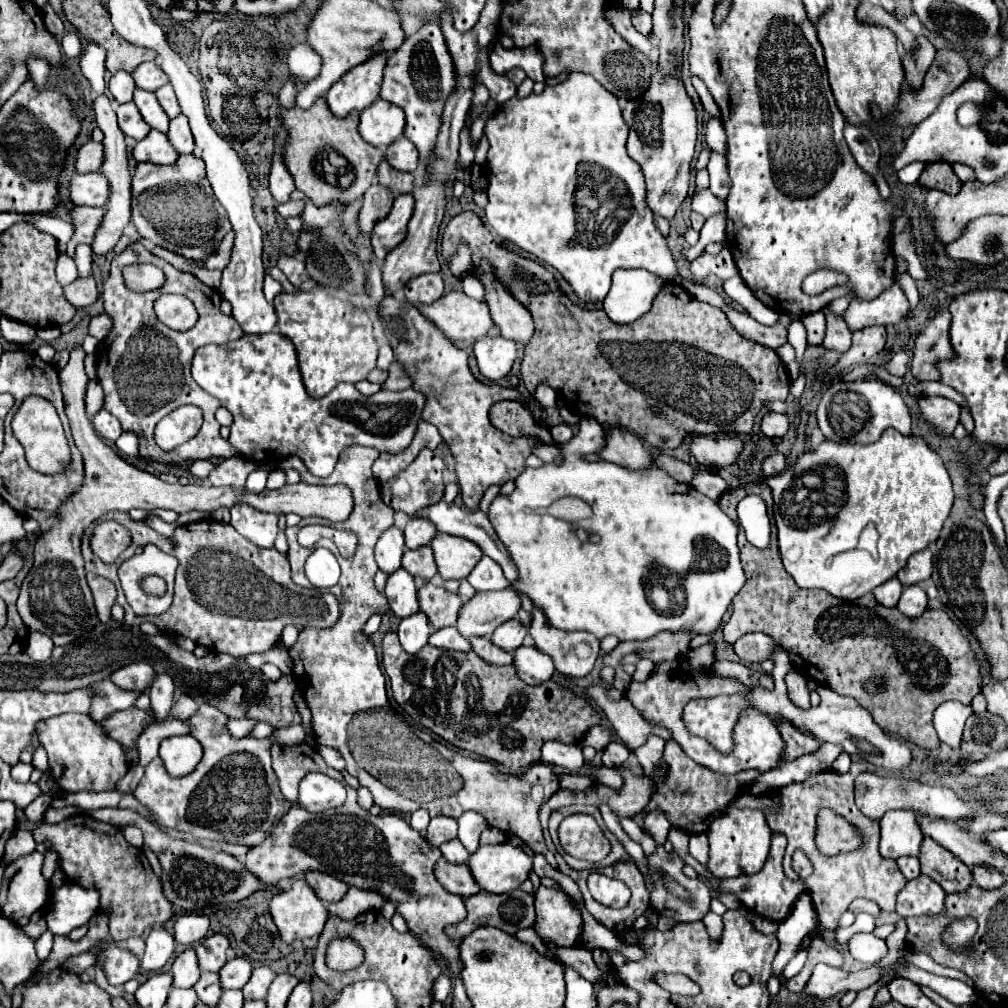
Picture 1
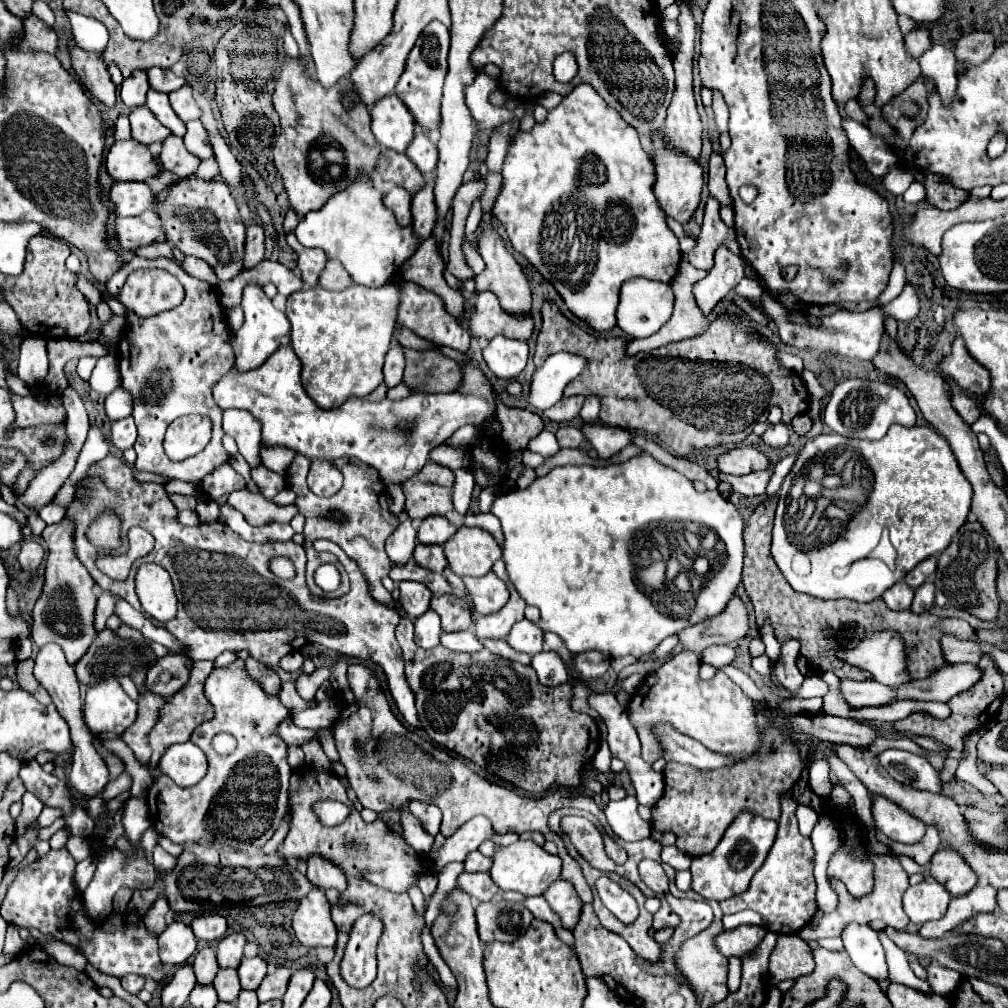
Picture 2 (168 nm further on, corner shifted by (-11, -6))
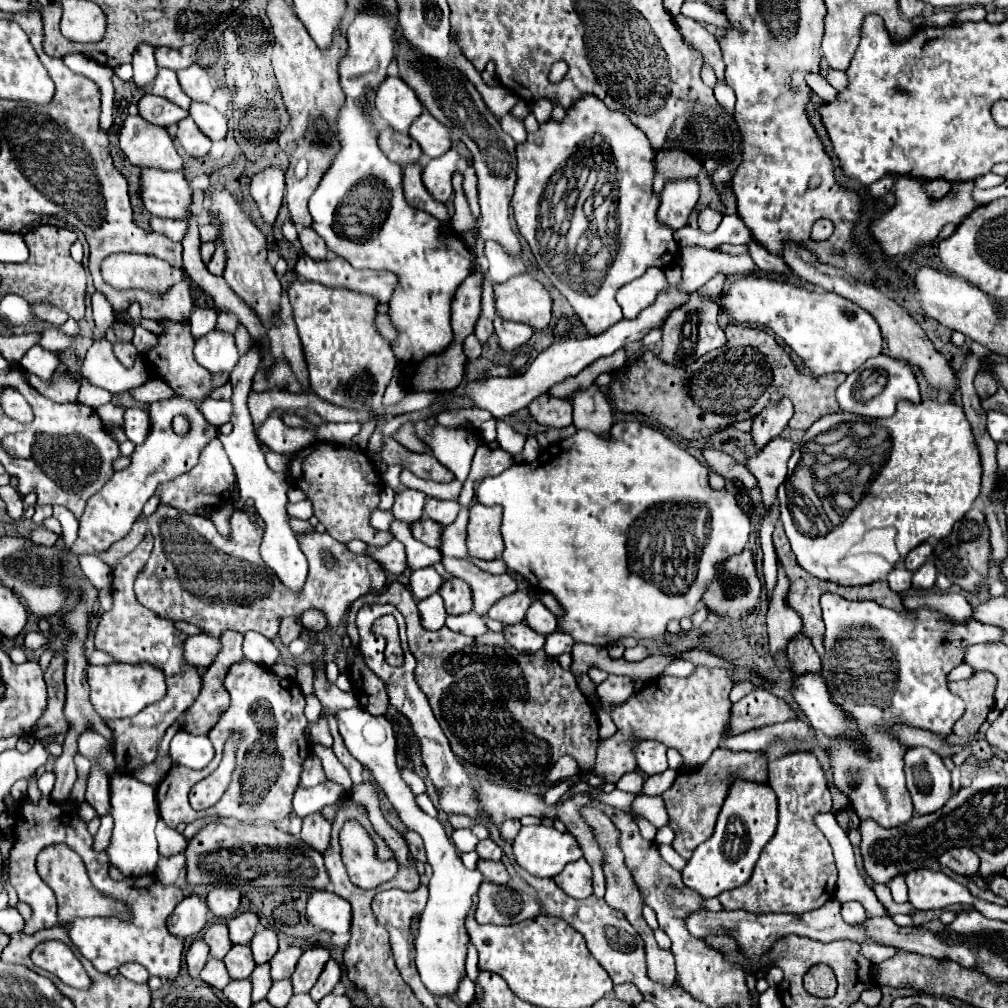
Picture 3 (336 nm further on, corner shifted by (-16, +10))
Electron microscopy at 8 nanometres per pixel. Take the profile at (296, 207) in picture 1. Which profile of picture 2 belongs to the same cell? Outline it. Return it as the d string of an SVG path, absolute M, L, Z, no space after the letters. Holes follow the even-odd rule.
M293 230L287 234L287 244L299 254L297 268L301 270L301 280L305 282L305 286L317 286L319 274L327 264L327 254L321 248L305 248L303 244L299 244Z

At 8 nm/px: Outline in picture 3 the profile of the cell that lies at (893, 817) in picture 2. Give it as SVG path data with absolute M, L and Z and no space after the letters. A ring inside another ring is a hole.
M824 594L824 596L820 598L820 604L822 604L822 610L824 610L824 626L826 626L826 632L824 632L824 656L822 656L822 670L820 670L820 674L822 674L824 682L826 682L826 688L828 688L828 692L830 692L832 702L834 702L840 710L844 710L844 712L856 722L858 732L860 732L860 738L864 738L866 744L868 744L868 748L864 748L864 746L858 746L858 744L854 742L854 738L846 738L846 736L830 738L830 742L828 742L828 758L830 758L830 770L832 770L834 786L836 786L842 794L846 794L846 798L848 798L852 810L858 814L860 820L874 820L874 822L878 822L882 828L896 828L896 824L908 822L908 820L914 816L914 812L912 812L912 800L910 800L910 792L908 792L908 788L906 788L906 776L904 776L904 754L908 752L908 746L900 744L900 742L892 736L890 726L894 726L894 724L908 724L908 726L912 726L912 728L928 730L928 732L940 736L942 740L946 740L946 738L952 734L952 726L954 726L954 724L962 718L962 714L964 714L964 702L948 690L948 674L950 674L950 670L956 668L958 664L962 664L964 654L966 654L966 650L968 650L972 644L978 644L978 642L996 642L996 640L1000 640L1000 638L1004 636L1004 630L992 628L990 624L980 624L980 622L976 622L976 620L958 622L958 620L952 620L950 616L946 616L946 614L942 614L942 612L938 612L938 610L924 608L924 606L920 606L920 608L916 608L916 610L910 610L910 612L906 612L906 610L900 610L900 612L898 612L898 610L880 606L880 604L872 602L872 600L846 600L846 598L838 596L838 594Z

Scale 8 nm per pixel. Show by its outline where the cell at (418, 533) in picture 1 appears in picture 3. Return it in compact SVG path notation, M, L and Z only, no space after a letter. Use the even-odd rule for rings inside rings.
M428 498L426 500L426 506L424 506L424 514L428 518L432 518L434 522L442 524L442 526L448 526L456 520L458 516L458 502L452 502L452 500L438 500L438 498Z

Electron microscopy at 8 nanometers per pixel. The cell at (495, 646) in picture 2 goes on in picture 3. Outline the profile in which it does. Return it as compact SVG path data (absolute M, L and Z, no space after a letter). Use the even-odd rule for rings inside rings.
M524 622L514 624L514 626L506 626L504 628L504 636L518 652L524 652L524 654L538 652L540 648L544 648L544 642L546 642L546 636L534 632Z

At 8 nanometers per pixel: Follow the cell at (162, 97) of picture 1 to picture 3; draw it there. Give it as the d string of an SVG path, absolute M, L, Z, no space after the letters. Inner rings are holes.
M192 64L184 70L178 70L178 80L182 90L196 102L208 102L212 98L214 86L210 82L210 76L206 74L204 68L198 64Z

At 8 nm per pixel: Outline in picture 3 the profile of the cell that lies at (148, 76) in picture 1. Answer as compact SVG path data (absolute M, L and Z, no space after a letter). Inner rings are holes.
M156 48L156 62L158 62L158 68L170 68L170 70L182 70L186 66L190 66L178 50L174 48Z

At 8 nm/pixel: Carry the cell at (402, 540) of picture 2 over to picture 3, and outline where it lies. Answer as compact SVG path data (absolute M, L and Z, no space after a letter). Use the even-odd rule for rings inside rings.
M410 488L398 490L396 498L394 498L392 514L396 520L402 520L406 524L414 524L416 520L422 518L424 502L426 502L426 494L420 490L410 490Z

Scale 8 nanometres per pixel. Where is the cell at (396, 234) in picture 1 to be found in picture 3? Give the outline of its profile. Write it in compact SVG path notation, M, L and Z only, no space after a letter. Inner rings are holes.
M448 150L444 156L434 158L434 160L426 162L426 166L424 166L424 172L422 172L424 186L440 202L446 202L452 194L452 174L456 172L458 158L460 156L456 150Z

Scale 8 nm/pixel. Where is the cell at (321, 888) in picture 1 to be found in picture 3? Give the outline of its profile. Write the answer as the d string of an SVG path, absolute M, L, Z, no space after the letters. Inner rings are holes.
M320 812L304 816L300 838L308 846L316 848L318 852L324 852L324 848L328 848L328 840L330 840L330 822Z

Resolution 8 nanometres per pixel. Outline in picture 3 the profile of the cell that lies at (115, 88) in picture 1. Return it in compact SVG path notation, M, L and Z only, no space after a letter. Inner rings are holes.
M140 44L134 50L132 66L134 66L134 82L136 82L136 86L140 86L140 88L148 86L158 74L158 66L156 66L156 60L154 60L154 46Z

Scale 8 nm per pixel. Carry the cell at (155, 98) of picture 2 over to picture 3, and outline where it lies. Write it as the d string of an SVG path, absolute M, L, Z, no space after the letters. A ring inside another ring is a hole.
M160 70L158 76L154 78L154 82L150 84L150 90L154 96L164 96L168 98L170 102L178 104L180 108L188 110L190 108L190 98L184 94L184 90L180 88L178 84L178 78L176 78L176 72L174 70Z

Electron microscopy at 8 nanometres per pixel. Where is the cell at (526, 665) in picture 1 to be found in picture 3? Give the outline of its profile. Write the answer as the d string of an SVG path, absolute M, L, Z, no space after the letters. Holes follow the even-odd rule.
M556 630L556 632L552 632L552 634L546 636L544 652L548 652L548 656L556 658L556 656L560 656L560 654L564 654L564 652L570 652L570 650L572 650L572 644L574 644L572 636L566 636L564 632Z

